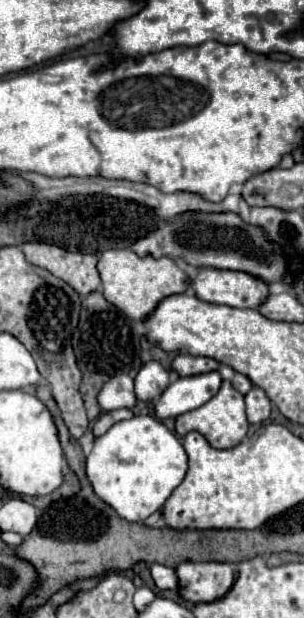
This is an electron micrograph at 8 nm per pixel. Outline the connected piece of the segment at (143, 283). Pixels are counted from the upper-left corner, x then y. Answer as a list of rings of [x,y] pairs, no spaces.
[[[108,249],[98,259],[98,273],[102,279],[102,293],[108,303],[126,311],[130,319],[142,321],[168,295],[184,293],[190,287],[190,277],[170,257],[138,257],[130,249]]]

